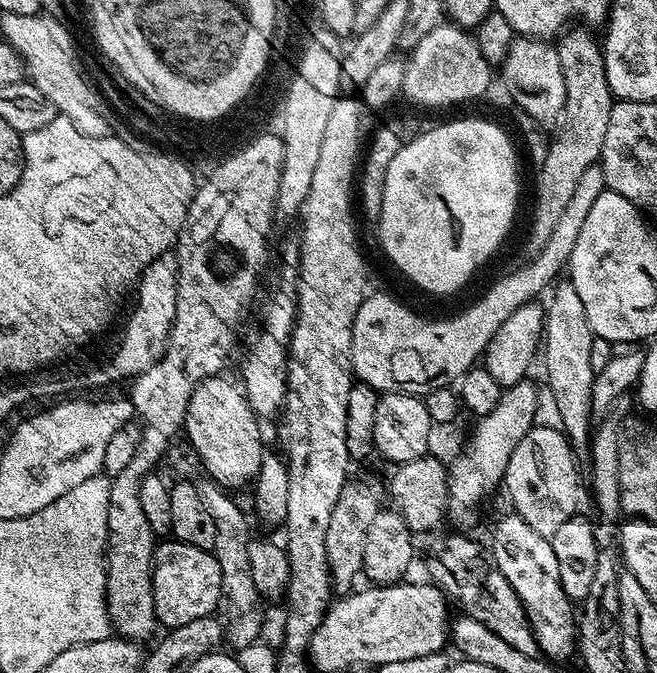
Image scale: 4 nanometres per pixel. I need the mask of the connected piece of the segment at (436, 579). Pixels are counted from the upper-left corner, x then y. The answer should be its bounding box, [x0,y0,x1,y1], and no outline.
[427,534,538,656]

